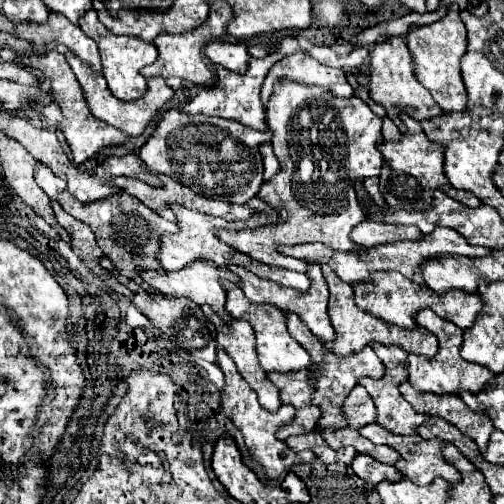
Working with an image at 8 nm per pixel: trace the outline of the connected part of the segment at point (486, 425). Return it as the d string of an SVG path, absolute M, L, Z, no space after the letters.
M403 383L401 393L403 397L407 397L407 401L417 413L427 413L431 417L439 417L447 423L453 423L463 435L477 441L481 453L487 451L489 437L495 431L493 421L485 415L471 411L461 401L461 397L437 397L435 393L417 393L411 383Z

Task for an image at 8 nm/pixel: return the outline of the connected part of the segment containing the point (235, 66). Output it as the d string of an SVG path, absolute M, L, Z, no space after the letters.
M225 41L209 45L209 49L205 49L205 55L213 63L217 63L217 65L229 69L229 71L235 71L239 75L243 75L247 71L247 65L249 65L249 59L251 59L245 45L241 45L241 43L225 43Z

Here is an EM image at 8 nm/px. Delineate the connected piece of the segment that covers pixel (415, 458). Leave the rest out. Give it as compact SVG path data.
M371 423L371 425L365 425L361 427L361 435L367 437L371 443L375 445L389 445L393 449L397 449L401 453L401 461L395 465L409 481L417 483L417 485L429 485L435 477L443 477L447 479L449 483L459 483L461 481L461 473L451 465L447 463L447 459L443 457L441 453L441 447L445 445L441 439L421 439L421 437L403 437L403 435L395 435L391 431L387 431L385 427L377 425L377 423Z

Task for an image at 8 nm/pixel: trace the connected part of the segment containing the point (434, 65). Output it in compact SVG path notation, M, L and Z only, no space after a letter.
M453 5L449 13L423 27L415 27L407 35L407 47L415 57L415 77L429 89L433 99L443 111L465 111L467 109L467 89L461 77L461 59L467 51L467 31L459 17L459 7Z

